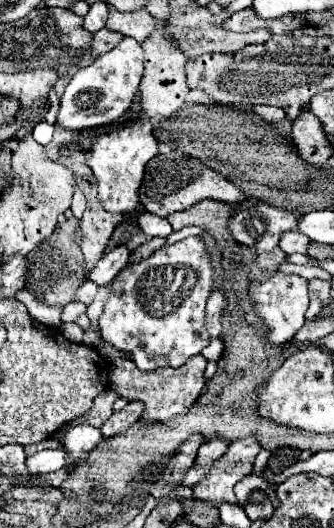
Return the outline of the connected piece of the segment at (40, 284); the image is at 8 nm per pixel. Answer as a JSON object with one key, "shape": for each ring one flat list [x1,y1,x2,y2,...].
{"shape":[[68,218,60,228,54,230,54,234,44,240,36,250,32,250,28,254,28,274,26,274,26,282,28,282,28,290,40,298,44,304,50,306,66,306,68,302,72,302,76,290,80,288,80,284,84,282,84,256,80,246,74,244,72,236,74,230,80,226,80,220,76,218]]}

